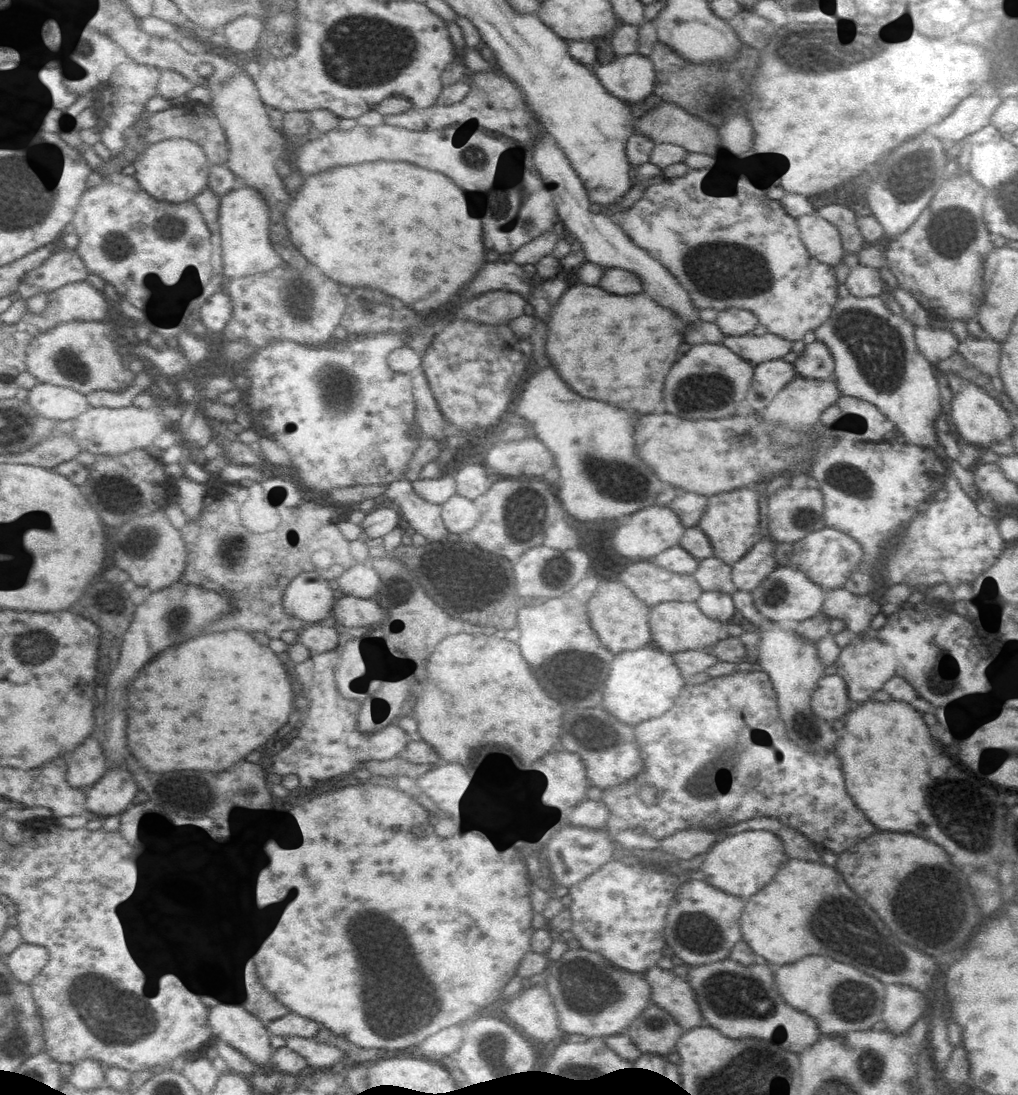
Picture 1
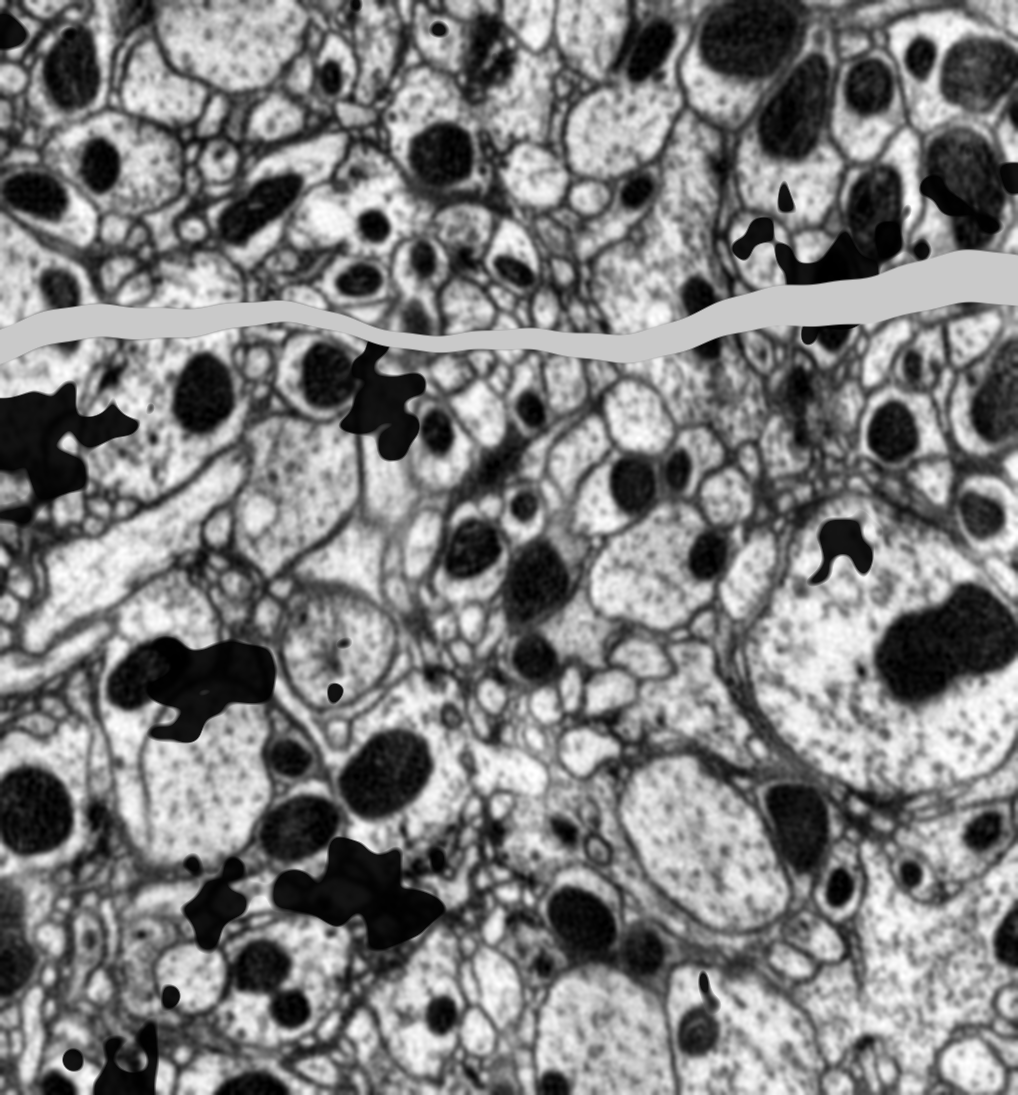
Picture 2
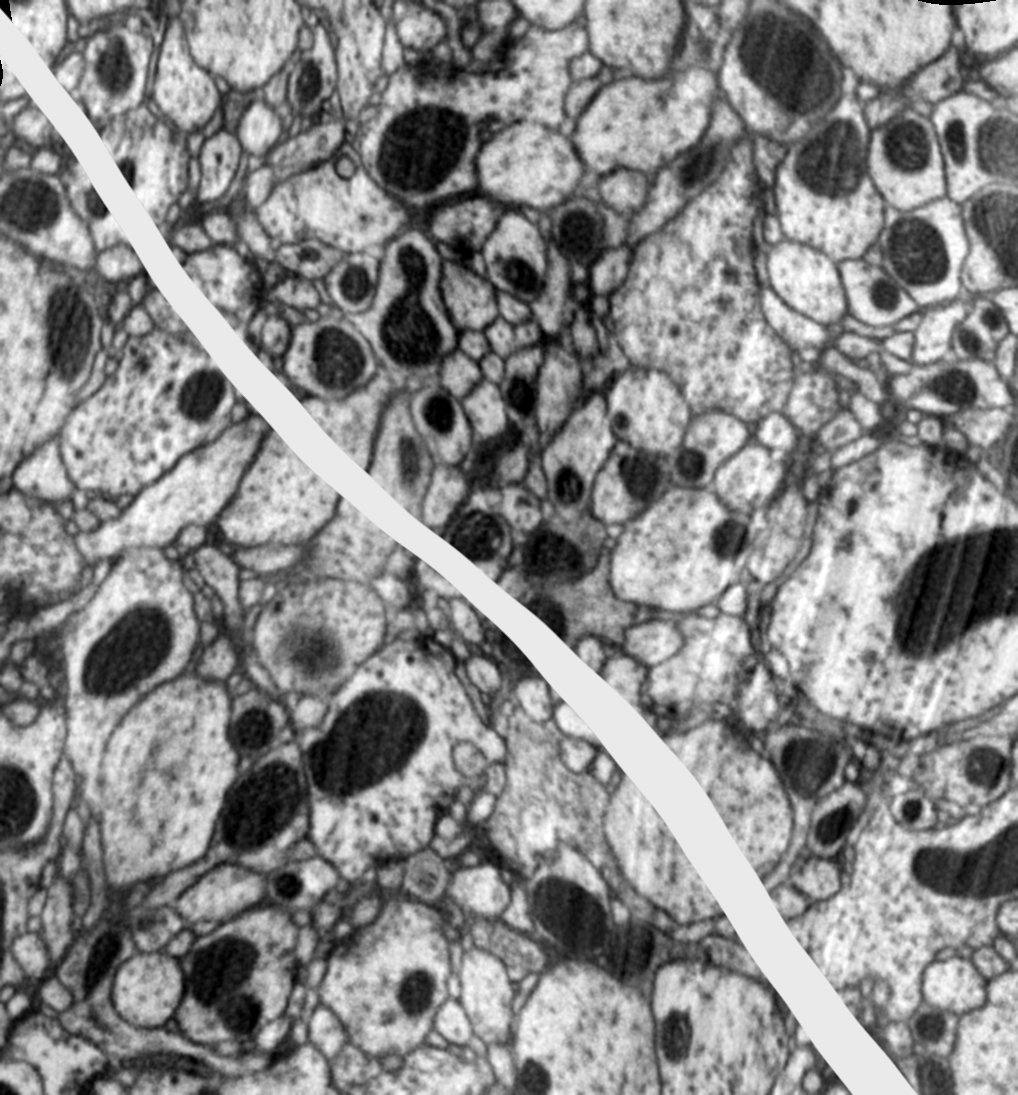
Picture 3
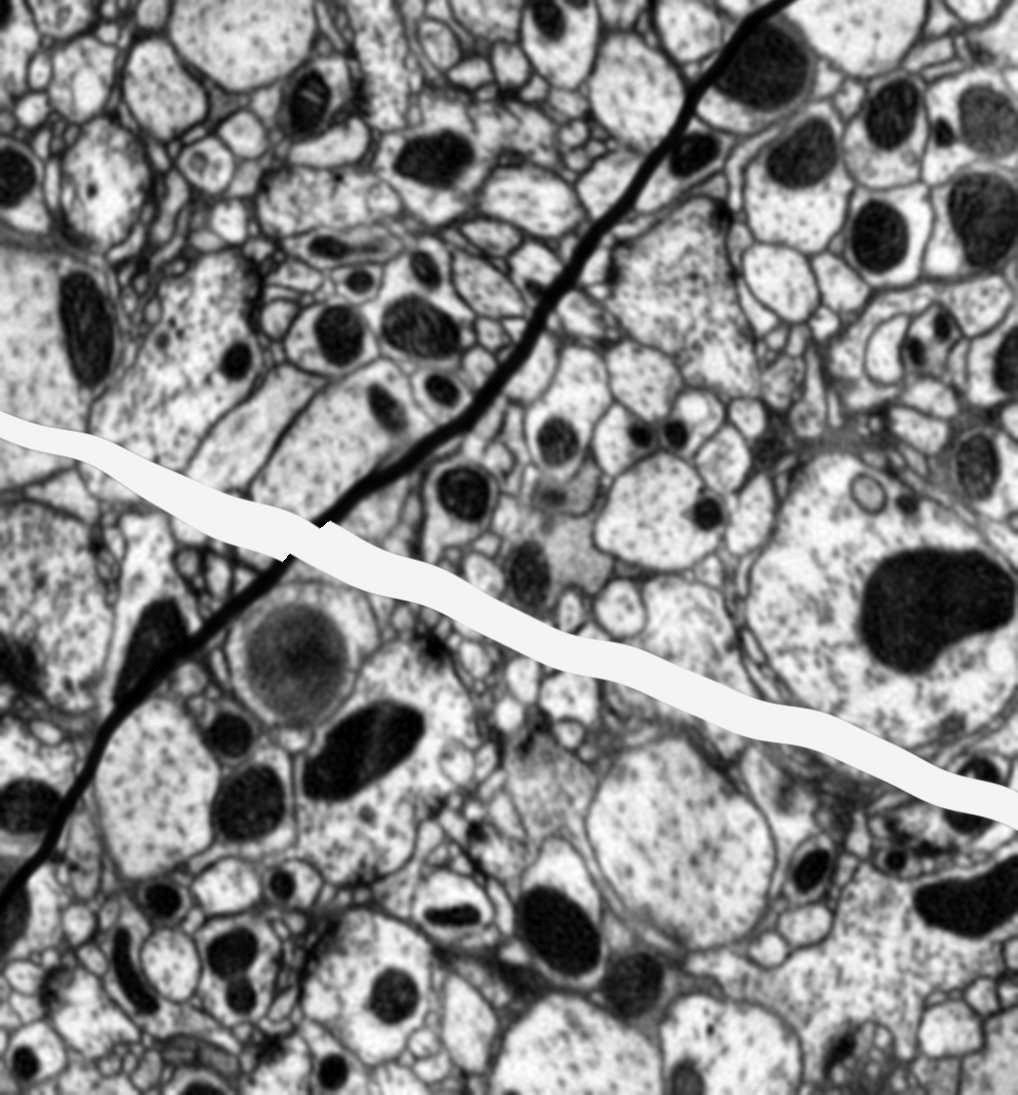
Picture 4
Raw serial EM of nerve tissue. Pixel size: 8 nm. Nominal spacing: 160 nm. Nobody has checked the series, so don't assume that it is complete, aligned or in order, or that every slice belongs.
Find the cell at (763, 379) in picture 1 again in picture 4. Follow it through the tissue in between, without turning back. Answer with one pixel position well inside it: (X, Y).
(294, 274)

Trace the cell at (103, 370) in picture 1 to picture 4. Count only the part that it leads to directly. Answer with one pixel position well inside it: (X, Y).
(365, 987)

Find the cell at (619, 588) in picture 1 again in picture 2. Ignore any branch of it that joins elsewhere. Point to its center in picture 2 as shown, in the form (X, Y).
(575, 455)

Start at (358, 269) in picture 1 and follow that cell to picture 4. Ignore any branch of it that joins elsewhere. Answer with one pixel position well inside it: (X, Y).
(156, 783)

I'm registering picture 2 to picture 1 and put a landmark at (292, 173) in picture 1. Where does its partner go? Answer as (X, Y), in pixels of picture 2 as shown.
(174, 858)

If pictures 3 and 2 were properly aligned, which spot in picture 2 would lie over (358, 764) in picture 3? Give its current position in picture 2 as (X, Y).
(380, 800)

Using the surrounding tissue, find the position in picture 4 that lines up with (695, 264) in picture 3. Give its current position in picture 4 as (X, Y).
(674, 258)

